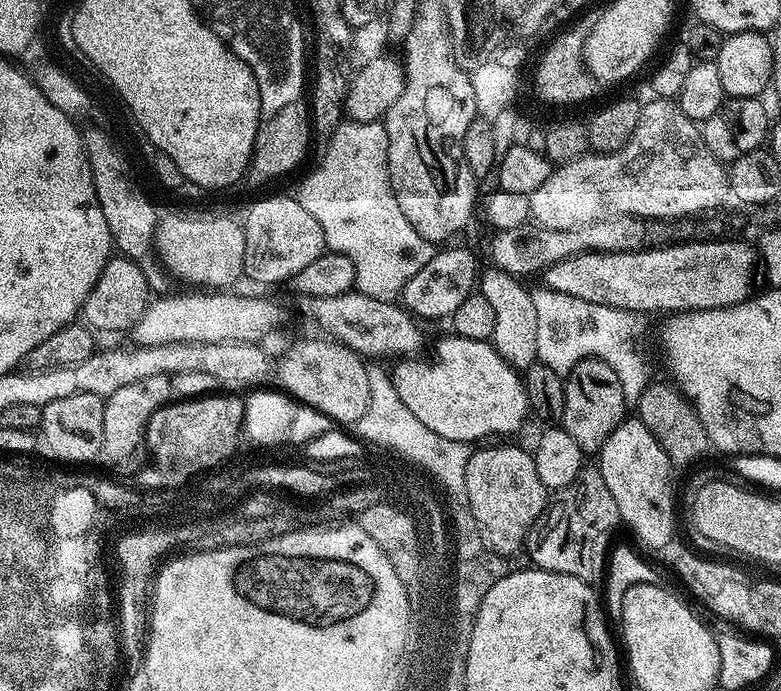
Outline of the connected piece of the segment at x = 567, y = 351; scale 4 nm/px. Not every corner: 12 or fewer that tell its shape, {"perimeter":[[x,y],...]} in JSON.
{"perimeter":[[543,286],[537,361],[567,377],[605,360],[625,405],[650,383],[633,313]]}

